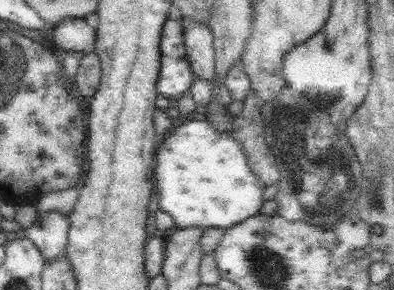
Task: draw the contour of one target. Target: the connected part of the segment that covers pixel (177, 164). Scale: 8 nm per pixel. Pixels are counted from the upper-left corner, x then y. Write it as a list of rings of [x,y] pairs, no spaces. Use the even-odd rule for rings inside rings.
[[[208,119],[184,123],[156,146],[154,152],[154,183],[158,188],[158,207],[168,213],[180,229],[190,227],[220,227],[224,230],[259,215],[265,185],[250,168],[248,156],[240,140],[232,133],[218,132]]]

